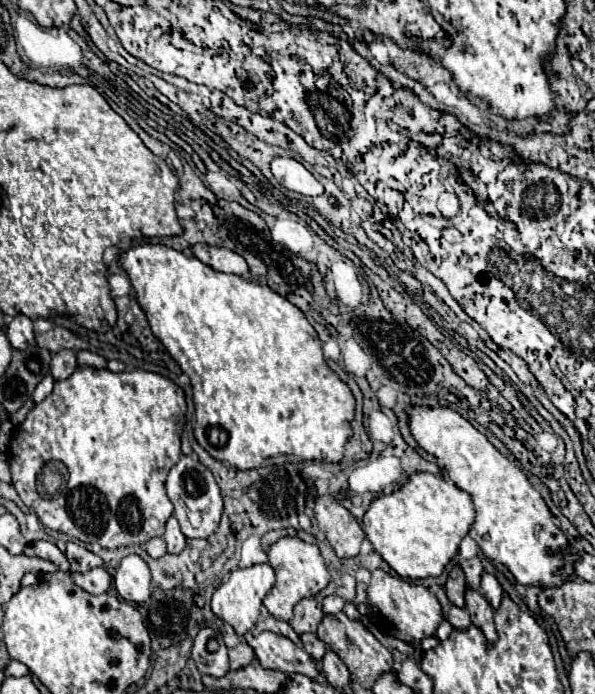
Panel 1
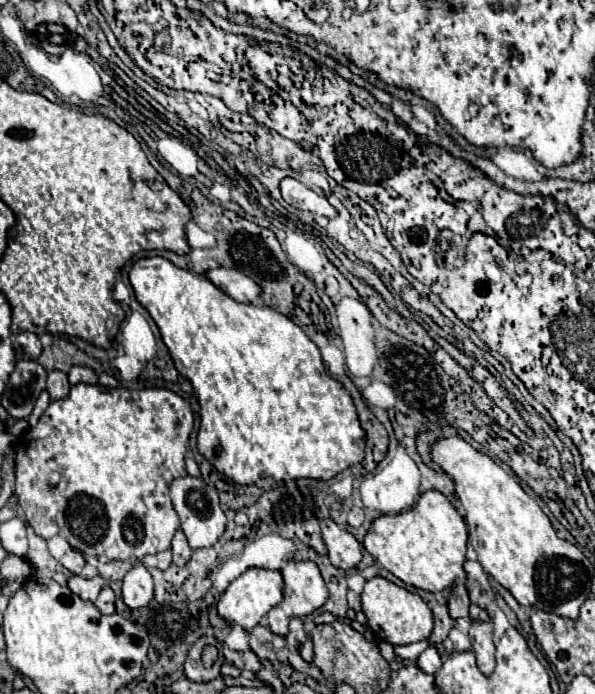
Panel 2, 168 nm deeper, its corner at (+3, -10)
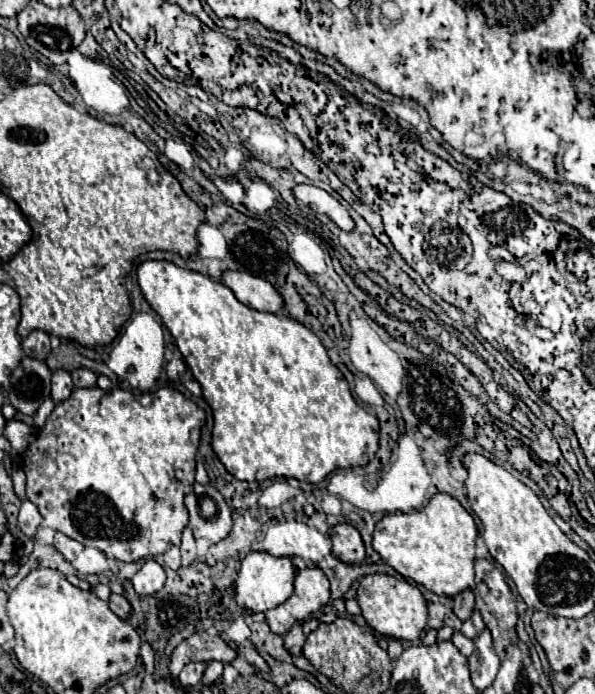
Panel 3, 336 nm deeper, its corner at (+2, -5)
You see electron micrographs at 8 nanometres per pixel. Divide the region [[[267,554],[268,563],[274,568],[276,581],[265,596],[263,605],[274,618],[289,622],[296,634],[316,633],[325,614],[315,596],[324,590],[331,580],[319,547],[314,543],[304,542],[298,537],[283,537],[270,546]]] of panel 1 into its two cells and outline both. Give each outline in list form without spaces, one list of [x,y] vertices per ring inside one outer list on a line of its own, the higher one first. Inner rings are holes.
[[[283,537],[277,540],[267,550],[268,563],[275,571],[275,584],[265,596],[263,605],[268,608],[269,614],[289,622],[293,618],[293,609],[297,602],[303,598],[315,597],[327,587],[331,577],[320,549],[314,543],[304,542],[298,537]]]
[[[316,597],[303,598],[294,606],[293,618],[289,620],[290,627],[299,635],[306,632],[316,633],[324,616]]]

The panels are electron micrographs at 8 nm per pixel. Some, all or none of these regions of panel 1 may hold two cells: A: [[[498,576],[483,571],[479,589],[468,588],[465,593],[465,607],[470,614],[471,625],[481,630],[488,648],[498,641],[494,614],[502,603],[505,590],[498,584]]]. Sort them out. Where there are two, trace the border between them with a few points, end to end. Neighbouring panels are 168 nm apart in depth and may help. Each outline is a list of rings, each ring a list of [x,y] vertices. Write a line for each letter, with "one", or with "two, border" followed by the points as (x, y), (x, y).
A: two, border (478, 590), (485, 600), (495, 610)

